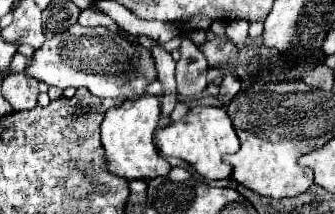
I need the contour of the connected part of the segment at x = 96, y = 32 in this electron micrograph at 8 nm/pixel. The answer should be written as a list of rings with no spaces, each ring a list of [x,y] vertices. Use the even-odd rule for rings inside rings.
[[[75,23],[67,31],[47,39],[43,47],[35,51],[33,63],[25,73],[61,89],[85,87],[99,99],[133,99],[145,95],[147,85],[155,81],[157,67],[149,49],[111,33],[107,27],[83,27]]]

